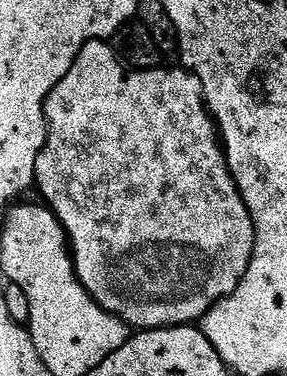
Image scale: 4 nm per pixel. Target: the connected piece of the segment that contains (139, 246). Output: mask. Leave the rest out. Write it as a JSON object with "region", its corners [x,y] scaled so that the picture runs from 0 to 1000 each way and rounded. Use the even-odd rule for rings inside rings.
{"region":[[[373,109],[303,112],[286,138],[272,138],[244,191],[230,191],[223,210],[188,234],[188,245],[174,245],[160,266],[153,306],[167,322],[167,370],[125,439],[122,492],[132,505],[139,495],[139,516],[157,527],[150,535],[164,553],[195,569],[199,585],[223,601],[279,753],[359,824],[422,846],[446,870],[477,880],[693,859],[711,832],[777,793],[801,790],[829,766],[843,734],[857,734],[857,713],[885,670],[892,625],[885,585],[871,585],[871,564],[829,511],[822,484],[808,476],[753,330],[725,298],[721,277],[711,274],[704,213],[690,213],[690,202],[638,181],[571,184],[446,184],[436,168],[404,152],[401,133]]]}

